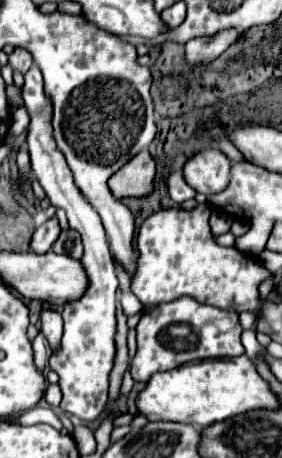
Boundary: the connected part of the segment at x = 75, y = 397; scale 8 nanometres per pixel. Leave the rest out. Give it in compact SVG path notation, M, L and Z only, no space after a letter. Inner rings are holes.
M33 65L25 73L25 85L23 85L23 101L29 109L31 123L29 123L29 155L31 155L31 169L35 177L39 179L41 187L45 189L45 195L51 199L55 207L61 207L67 213L69 225L81 233L85 253L81 257L81 263L89 275L89 291L73 301L67 303L63 309L63 321L65 331L59 341L57 351L51 351L49 367L59 375L59 387L63 391L61 399L61 411L81 419L83 423L95 423L101 421L105 415L105 407L109 401L109 373L113 369L115 361L115 333L117 333L117 319L115 319L115 303L117 303L117 275L113 267L113 259L109 253L109 245L105 239L105 229L101 225L101 219L97 211L89 205L89 201L81 195L79 187L73 181L73 173L69 171L65 157L61 151L57 151L57 145L53 143L51 127L49 127L49 99L45 99L43 93L43 77L41 71Z

